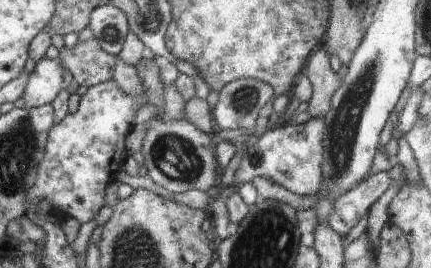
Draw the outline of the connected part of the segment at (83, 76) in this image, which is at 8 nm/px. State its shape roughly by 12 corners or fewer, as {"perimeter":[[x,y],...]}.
{"perimeter":[[87,26],[57,60],[90,88],[114,79],[116,56]]}

